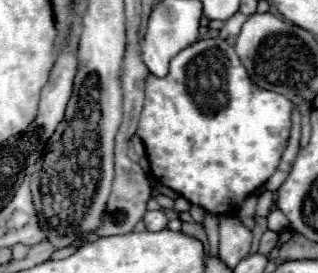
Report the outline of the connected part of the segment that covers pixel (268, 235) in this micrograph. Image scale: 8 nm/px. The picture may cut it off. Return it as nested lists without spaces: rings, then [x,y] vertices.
[[[267,230],[267,232],[263,234],[263,238],[261,238],[259,252],[261,252],[261,254],[269,254],[269,252],[275,248],[277,242],[279,242],[279,234],[273,232],[273,230]]]

